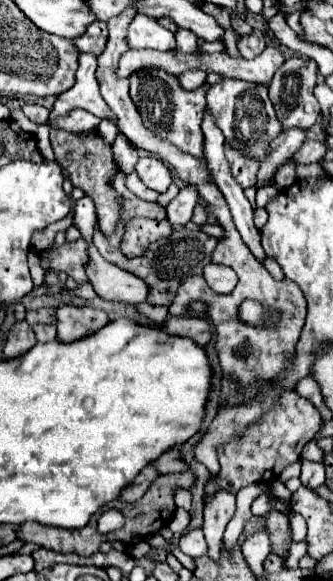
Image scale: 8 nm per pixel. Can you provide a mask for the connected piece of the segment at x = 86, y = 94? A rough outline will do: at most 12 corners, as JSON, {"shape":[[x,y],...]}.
{"shape":[[80,54],[76,84],[58,96],[50,120],[74,108],[116,124],[94,76],[96,56]]}

